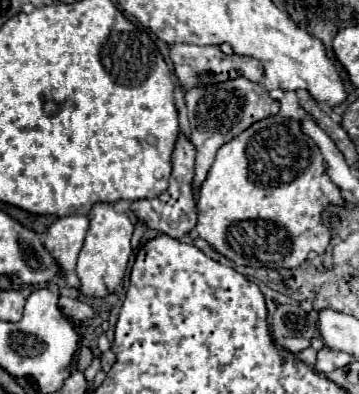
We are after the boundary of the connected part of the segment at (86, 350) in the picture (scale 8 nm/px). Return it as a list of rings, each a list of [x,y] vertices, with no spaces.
[[[80,347],[78,349],[78,363],[76,363],[78,371],[86,371],[86,367],[92,363],[92,359],[94,359],[92,349],[90,347]]]

